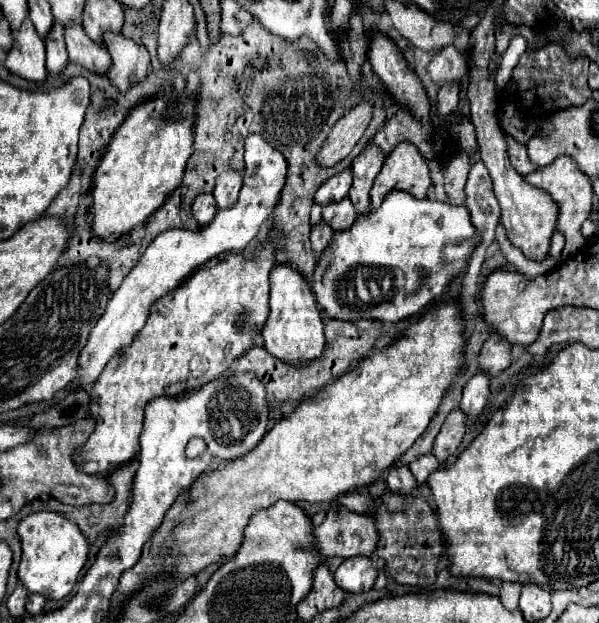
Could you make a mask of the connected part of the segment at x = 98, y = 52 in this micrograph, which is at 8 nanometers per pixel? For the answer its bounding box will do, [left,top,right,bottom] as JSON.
[65,24,111,76]

